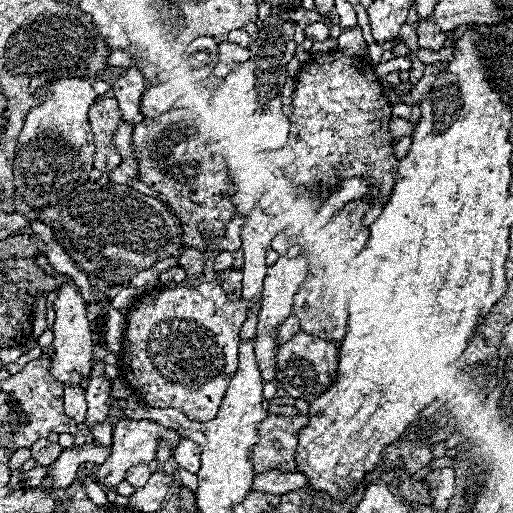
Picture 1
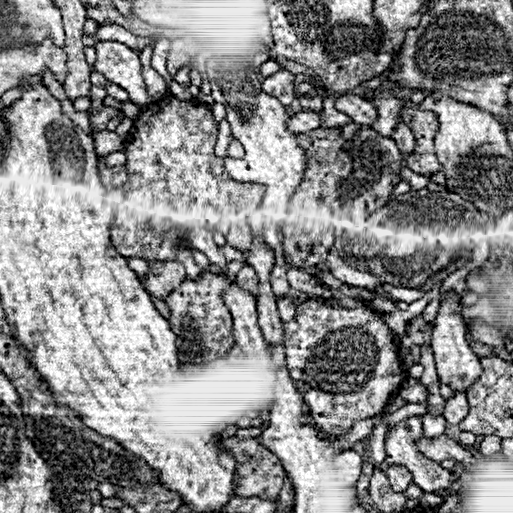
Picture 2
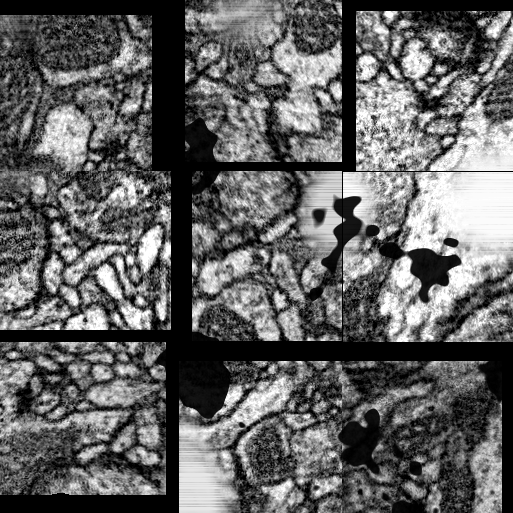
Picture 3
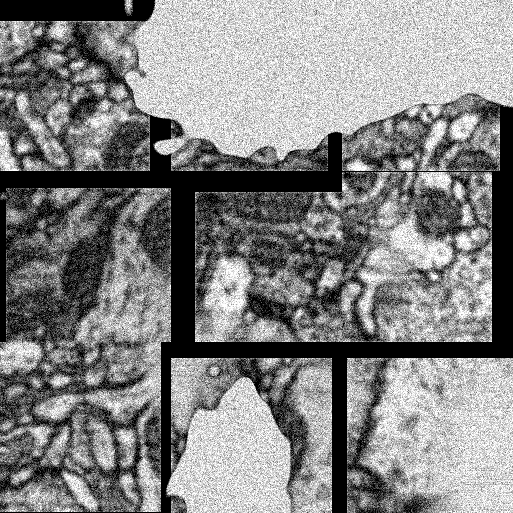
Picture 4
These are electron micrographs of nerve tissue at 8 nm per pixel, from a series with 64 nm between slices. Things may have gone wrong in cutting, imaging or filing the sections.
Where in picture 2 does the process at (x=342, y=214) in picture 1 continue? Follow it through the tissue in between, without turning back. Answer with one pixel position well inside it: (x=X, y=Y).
(x=161, y=278)

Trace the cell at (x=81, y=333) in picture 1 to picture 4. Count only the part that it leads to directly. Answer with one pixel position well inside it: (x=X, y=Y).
(x=19, y=356)

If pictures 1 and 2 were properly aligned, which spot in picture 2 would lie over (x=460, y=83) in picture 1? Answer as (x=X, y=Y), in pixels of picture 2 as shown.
(x=52, y=140)

